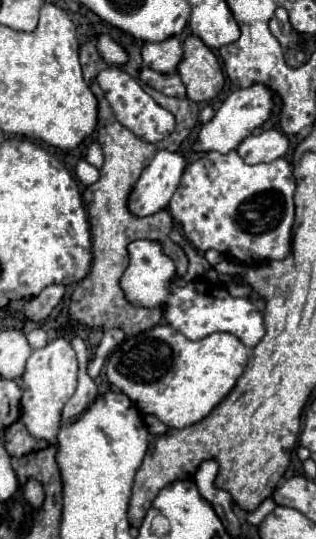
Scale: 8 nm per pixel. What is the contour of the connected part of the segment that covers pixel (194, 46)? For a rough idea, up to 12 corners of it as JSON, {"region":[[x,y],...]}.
{"region":[[196,35],[184,41],[178,75],[200,103],[224,87],[222,67]]}

